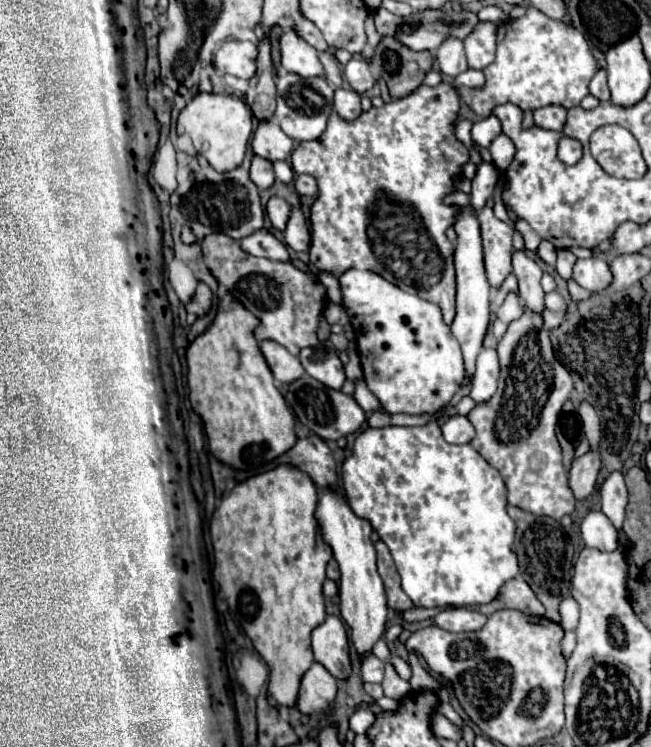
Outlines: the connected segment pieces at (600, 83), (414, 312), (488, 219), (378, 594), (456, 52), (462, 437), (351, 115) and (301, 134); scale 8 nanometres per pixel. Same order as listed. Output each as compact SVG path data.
M599 69L595 77L589 83L589 93L597 97L599 101L609 101L609 87L607 87L607 73L605 69Z
M347 269L339 277L341 293L343 293L343 309L347 311L355 339L357 351L363 367L363 379L373 395L381 401L387 413L407 413L407 415L421 415L433 413L445 407L453 395L459 391L465 379L463 355L459 349L459 341L451 335L449 325L443 323L439 305L409 295L395 287L393 283L385 281L373 271L365 269Z
M489 207L481 209L479 215L483 253L485 253L485 271L491 285L499 287L505 277L511 273L511 235L513 229L499 221Z
M323 487L319 491L319 503L315 509L315 517L319 521L323 541L333 549L333 557L339 563L341 579L339 579L339 609L343 621L351 629L351 647L355 651L357 661L361 663L367 653L373 651L373 645L381 639L385 631L387 619L387 603L385 603L385 589L383 581L375 567L375 547L371 541L371 523L367 519L359 519L347 499L331 487Z
M445 39L445 43L437 49L437 61L445 75L457 77L467 69L467 59L463 53L463 41L459 39Z
M461 415L451 417L451 419L441 427L441 431L443 431L445 441L447 441L447 443L453 443L453 445L469 443L469 441L473 439L473 435L475 435L475 429L471 427L469 419L467 419L467 417L461 417Z
M335 89L333 109L335 109L335 113L339 113L347 121L357 119L361 115L361 97L359 97L359 93L355 93L351 89Z
M277 95L275 119L279 121L279 127L285 131L285 135L297 143L317 139L325 131L329 113L329 105L309 107L305 105L305 101L289 105L289 101L283 95Z

